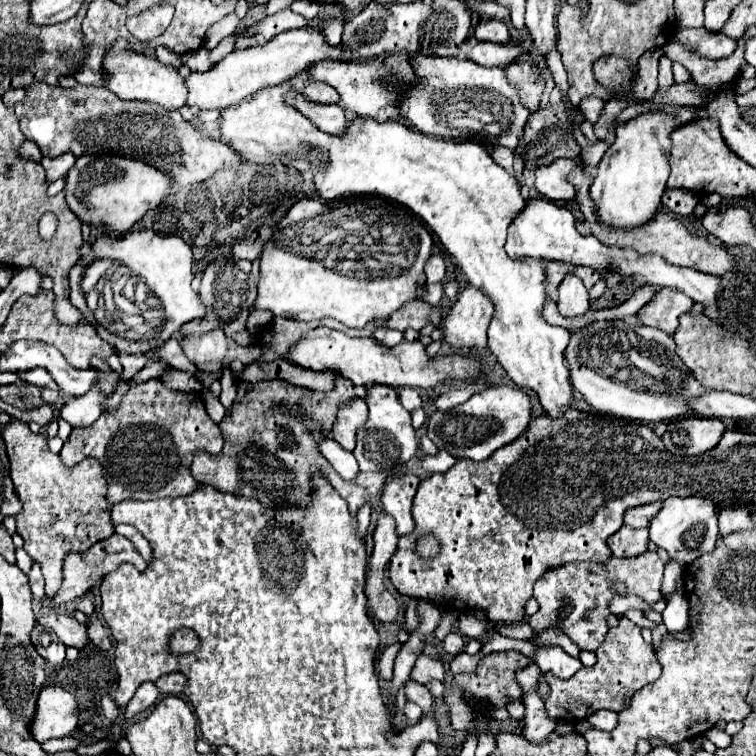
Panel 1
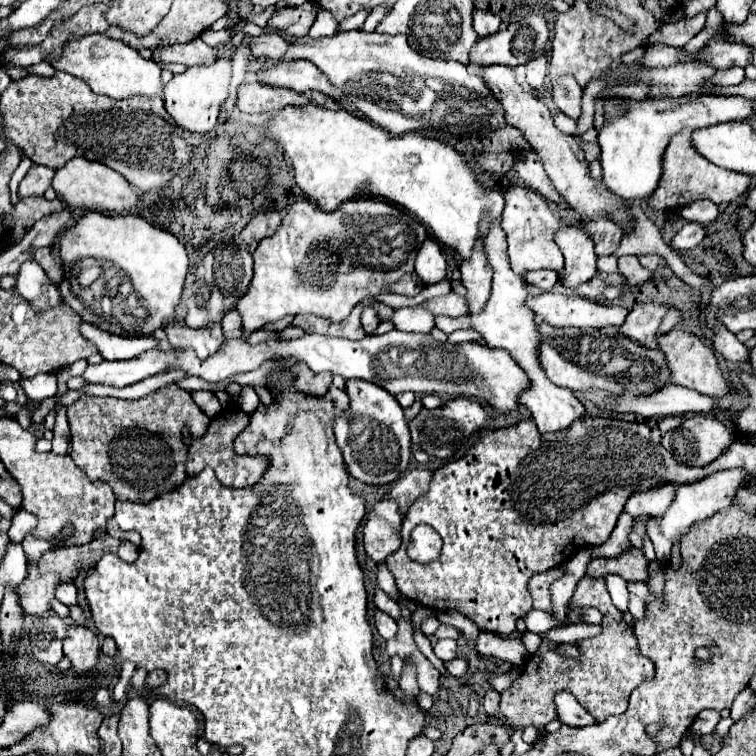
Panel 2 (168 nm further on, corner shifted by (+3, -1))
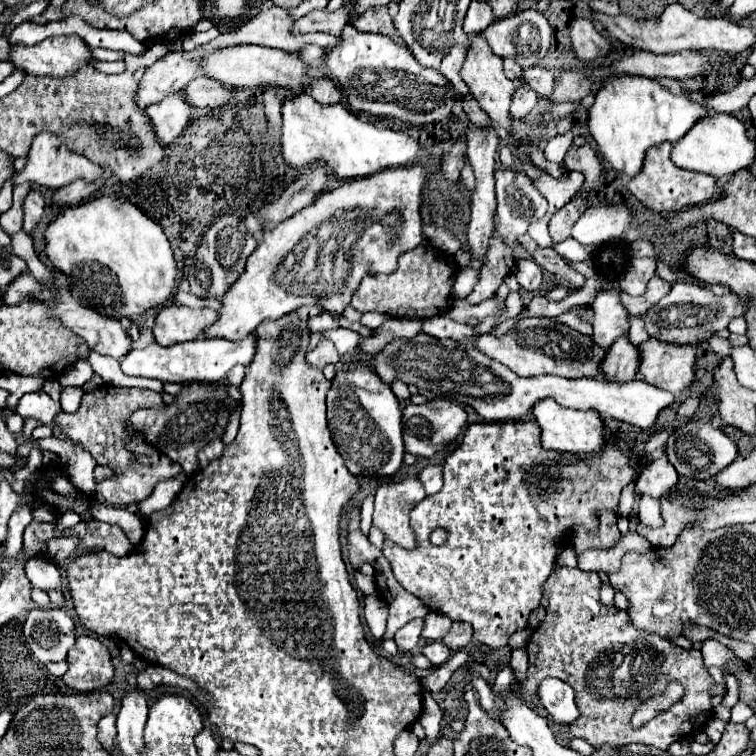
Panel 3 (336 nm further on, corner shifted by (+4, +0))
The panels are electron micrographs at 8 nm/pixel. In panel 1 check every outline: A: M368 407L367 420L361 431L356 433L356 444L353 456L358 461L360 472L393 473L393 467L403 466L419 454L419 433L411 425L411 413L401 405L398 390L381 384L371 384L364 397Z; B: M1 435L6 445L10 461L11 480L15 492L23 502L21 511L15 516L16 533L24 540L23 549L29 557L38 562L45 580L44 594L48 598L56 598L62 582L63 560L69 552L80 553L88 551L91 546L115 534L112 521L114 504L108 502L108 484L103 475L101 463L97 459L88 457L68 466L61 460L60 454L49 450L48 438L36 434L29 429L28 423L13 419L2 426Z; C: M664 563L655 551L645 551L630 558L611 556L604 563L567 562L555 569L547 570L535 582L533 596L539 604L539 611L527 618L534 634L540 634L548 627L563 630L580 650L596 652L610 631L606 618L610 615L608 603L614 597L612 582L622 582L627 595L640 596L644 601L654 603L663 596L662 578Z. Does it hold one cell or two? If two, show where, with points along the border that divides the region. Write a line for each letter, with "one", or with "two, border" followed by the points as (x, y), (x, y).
A: one
B: one
C: one

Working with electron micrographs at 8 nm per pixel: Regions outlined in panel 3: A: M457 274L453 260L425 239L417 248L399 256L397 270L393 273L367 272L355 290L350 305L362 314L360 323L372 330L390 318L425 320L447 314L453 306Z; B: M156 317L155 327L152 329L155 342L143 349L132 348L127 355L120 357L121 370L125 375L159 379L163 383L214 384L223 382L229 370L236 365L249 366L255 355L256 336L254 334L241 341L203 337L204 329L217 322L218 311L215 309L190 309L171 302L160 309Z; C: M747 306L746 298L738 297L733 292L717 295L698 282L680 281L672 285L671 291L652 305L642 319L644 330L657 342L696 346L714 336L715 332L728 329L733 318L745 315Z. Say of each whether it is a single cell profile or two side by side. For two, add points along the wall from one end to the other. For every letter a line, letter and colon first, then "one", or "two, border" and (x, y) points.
A: two, border (362, 314), (367, 311), (376, 311), (387, 314), (390, 317)
B: two, border (202, 337), (176, 342), (167, 346), (162, 346), (155, 342)
C: one

